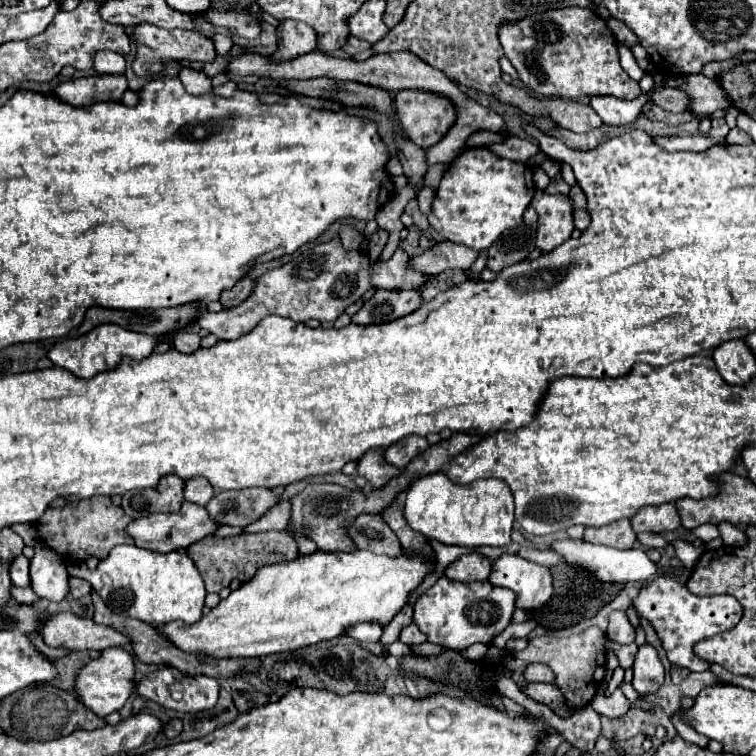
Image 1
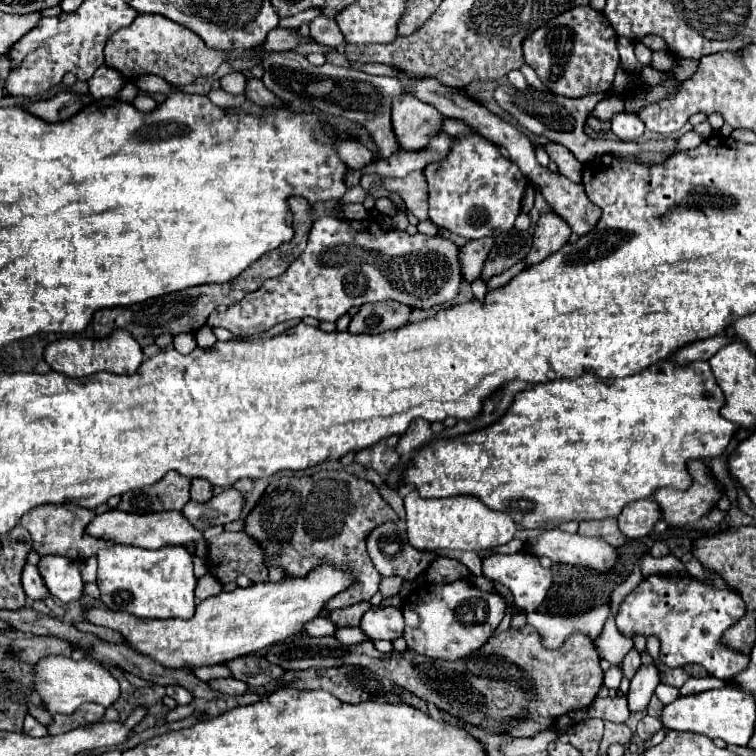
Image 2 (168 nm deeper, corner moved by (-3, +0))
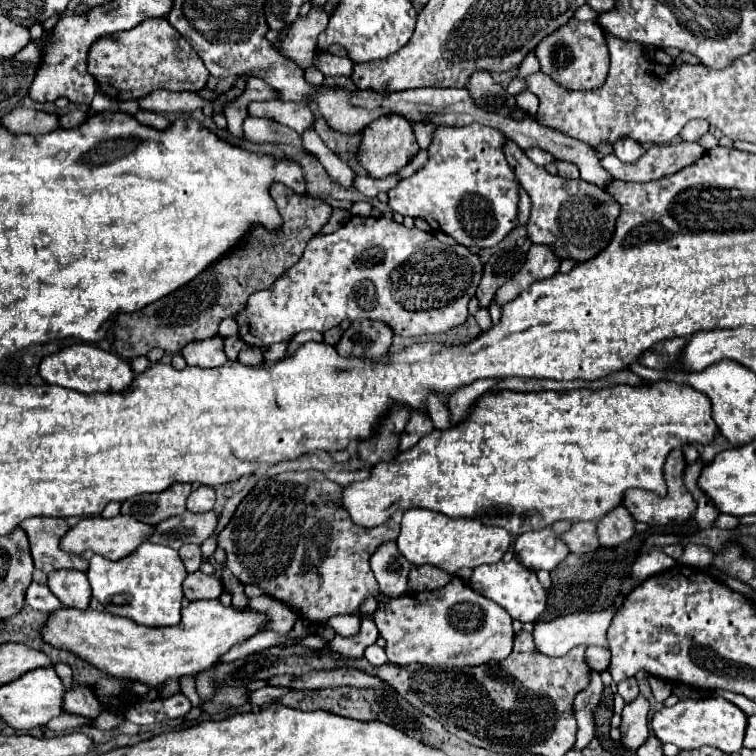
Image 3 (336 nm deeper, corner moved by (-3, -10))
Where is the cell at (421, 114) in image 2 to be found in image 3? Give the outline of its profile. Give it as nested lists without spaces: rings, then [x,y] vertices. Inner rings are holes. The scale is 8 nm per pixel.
[[[384,115],[376,121],[372,121],[362,133],[360,133],[360,149],[356,153],[358,163],[368,171],[370,177],[382,179],[388,175],[398,173],[418,151],[418,143],[412,133],[412,125],[400,117],[400,115]]]

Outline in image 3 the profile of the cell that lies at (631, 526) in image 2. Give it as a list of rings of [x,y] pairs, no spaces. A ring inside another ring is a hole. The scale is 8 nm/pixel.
[[[614,507],[600,519],[598,527],[598,541],[600,545],[618,545],[628,541],[634,535],[634,517],[626,511],[626,507]]]

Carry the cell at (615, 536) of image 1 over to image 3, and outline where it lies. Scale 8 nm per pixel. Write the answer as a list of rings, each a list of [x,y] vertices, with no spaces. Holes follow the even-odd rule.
[[[572,523],[572,527],[560,535],[572,553],[588,553],[598,549],[596,523]]]

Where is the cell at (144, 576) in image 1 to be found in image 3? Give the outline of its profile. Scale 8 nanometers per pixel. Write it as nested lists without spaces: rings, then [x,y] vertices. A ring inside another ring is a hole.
[[[146,541],[132,555],[126,555],[118,561],[108,561],[100,555],[94,555],[86,575],[92,585],[92,595],[112,615],[128,617],[146,627],[166,627],[180,621],[184,597],[182,581],[186,577],[186,569],[178,551],[166,545],[154,545]]]

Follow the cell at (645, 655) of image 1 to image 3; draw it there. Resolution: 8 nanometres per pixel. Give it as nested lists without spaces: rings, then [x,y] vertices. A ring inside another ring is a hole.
[[[638,697],[636,701],[628,703],[622,711],[620,723],[620,743],[626,751],[636,751],[648,739],[648,701]]]

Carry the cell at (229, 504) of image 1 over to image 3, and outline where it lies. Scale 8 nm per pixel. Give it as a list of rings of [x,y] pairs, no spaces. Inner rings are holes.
[[[184,511],[182,515],[176,515],[172,519],[166,519],[158,525],[154,525],[154,535],[148,537],[148,541],[166,545],[172,549],[180,549],[180,545],[196,543],[202,545],[216,527],[218,515],[214,511],[208,513],[192,513]]]

